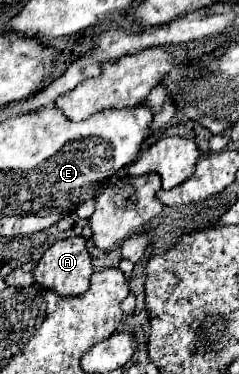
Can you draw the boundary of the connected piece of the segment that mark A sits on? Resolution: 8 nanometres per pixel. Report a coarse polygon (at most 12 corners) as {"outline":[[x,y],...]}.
{"outline":[[82,236],[58,240],[34,268],[34,282],[58,296],[90,286]]}

